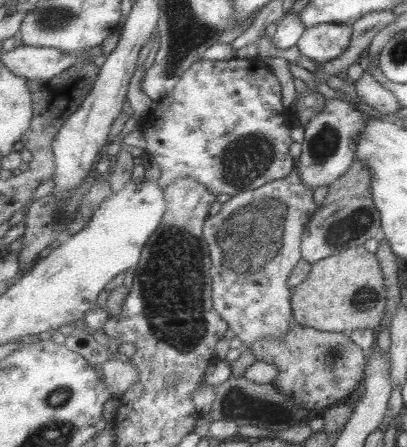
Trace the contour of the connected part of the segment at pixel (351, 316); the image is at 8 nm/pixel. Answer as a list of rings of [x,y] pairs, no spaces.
[[[363,245],[347,248],[311,264],[306,279],[291,289],[293,323],[321,332],[349,333],[353,330],[377,330],[386,314],[386,292],[377,257]]]

